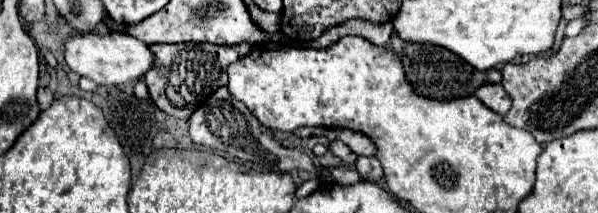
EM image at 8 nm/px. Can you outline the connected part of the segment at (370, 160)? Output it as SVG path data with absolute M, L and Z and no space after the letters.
M358 156L356 170L360 172L362 180L376 182L376 180L382 178L382 166L378 164L378 160L374 156Z

